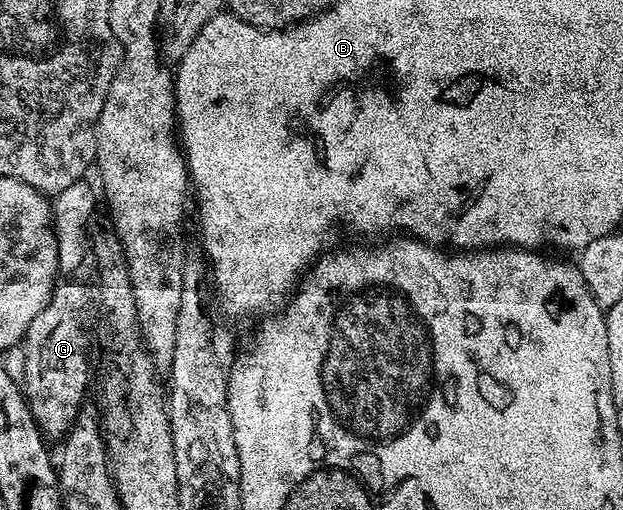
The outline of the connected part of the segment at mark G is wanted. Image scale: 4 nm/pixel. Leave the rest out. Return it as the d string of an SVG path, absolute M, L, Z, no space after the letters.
M57 283L52 290L52 297L47 306L30 322L22 341L24 348L24 380L22 391L28 400L30 410L34 414L37 426L45 437L63 438L67 436L84 404L84 390L88 386L88 332L84 327L88 324L88 288L84 284Z

